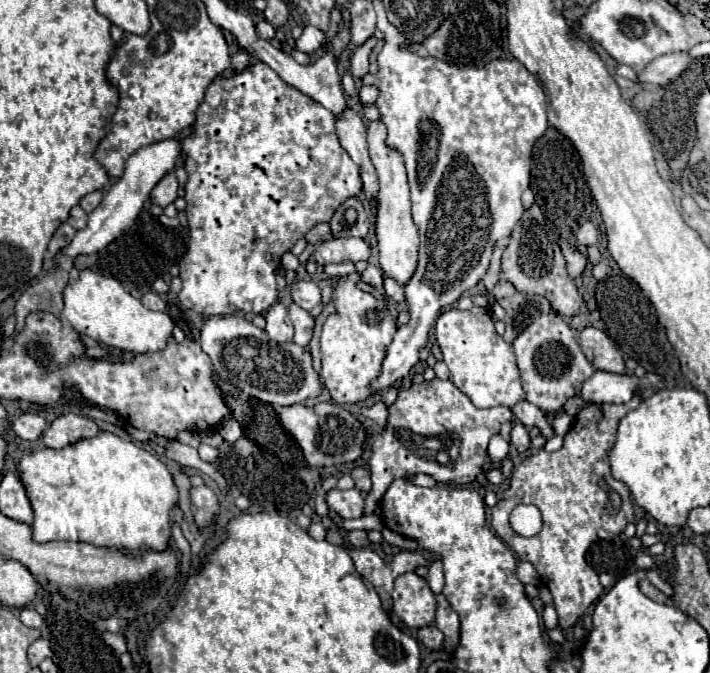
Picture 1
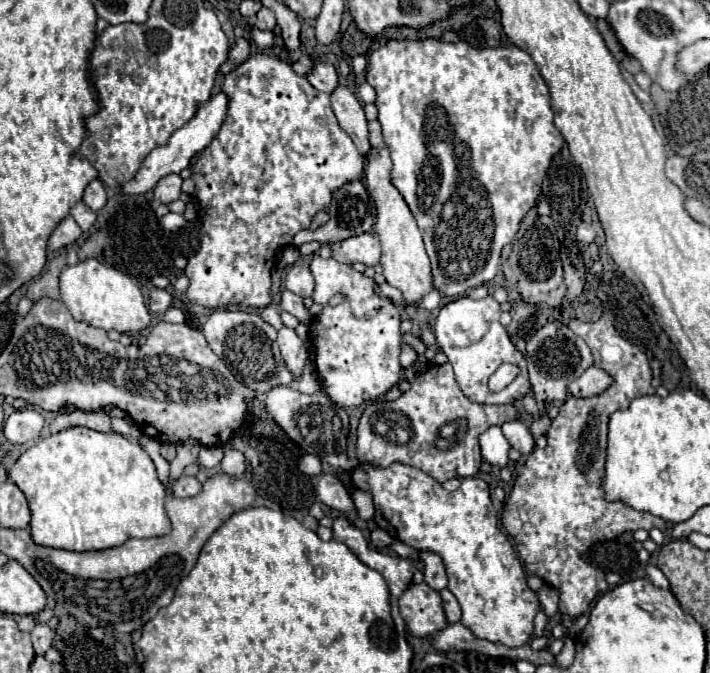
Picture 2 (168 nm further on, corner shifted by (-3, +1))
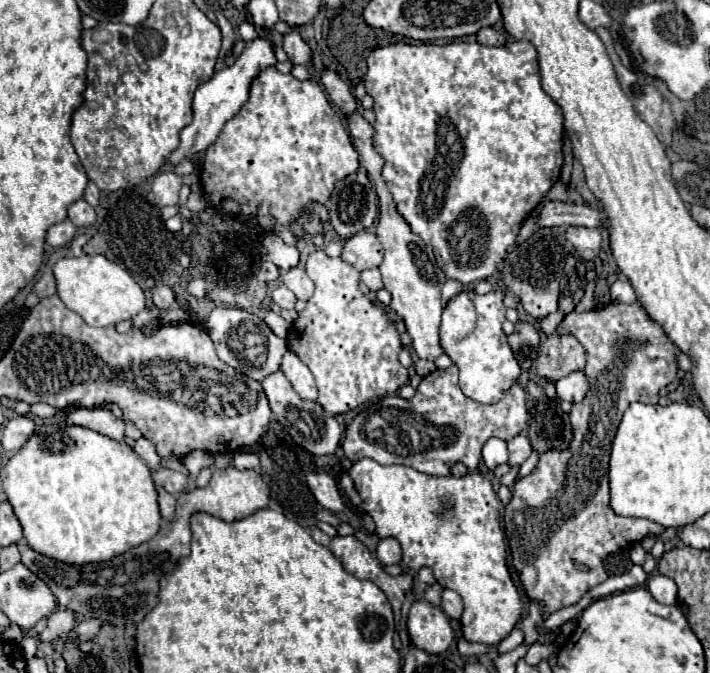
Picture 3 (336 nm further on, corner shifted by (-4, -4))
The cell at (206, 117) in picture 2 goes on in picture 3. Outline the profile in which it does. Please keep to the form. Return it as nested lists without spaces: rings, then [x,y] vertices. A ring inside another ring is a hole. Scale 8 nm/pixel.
[[[256,38],[256,40],[252,40],[252,42],[246,44],[244,52],[240,54],[240,58],[230,68],[224,68],[224,70],[216,72],[210,82],[198,86],[198,90],[194,94],[194,102],[192,102],[194,120],[192,120],[192,124],[188,124],[180,132],[180,146],[166,158],[166,162],[172,164],[172,166],[176,166],[176,164],[180,164],[184,160],[190,160],[194,154],[204,152],[208,146],[212,146],[216,142],[216,136],[220,134],[222,126],[232,116],[236,116],[236,112],[248,100],[250,82],[254,80],[254,76],[260,70],[264,70],[268,66],[274,66],[274,64],[276,64],[276,58],[274,58],[274,52],[272,52],[272,42],[266,40],[266,38]]]

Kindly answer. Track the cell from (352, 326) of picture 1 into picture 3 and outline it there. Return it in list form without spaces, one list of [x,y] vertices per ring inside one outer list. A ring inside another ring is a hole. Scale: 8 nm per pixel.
[[[316,250],[308,256],[306,272],[316,284],[314,296],[308,300],[306,308],[300,312],[300,318],[294,322],[288,332],[288,348],[298,354],[298,358],[310,368],[318,386],[318,402],[330,414],[344,414],[348,410],[356,410],[372,398],[396,394],[402,384],[408,382],[408,370],[400,364],[398,354],[402,350],[400,334],[390,320],[388,312],[376,302],[368,300],[358,290],[360,272],[340,258],[328,258],[324,250]]]

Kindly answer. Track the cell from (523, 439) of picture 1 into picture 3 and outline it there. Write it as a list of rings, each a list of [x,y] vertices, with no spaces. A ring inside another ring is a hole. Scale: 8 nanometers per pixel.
[[[518,434],[518,436],[514,436],[512,440],[508,440],[508,452],[510,452],[508,464],[510,464],[510,466],[518,466],[518,464],[522,464],[522,462],[530,456],[532,446],[530,446],[530,442],[528,442],[526,436]]]

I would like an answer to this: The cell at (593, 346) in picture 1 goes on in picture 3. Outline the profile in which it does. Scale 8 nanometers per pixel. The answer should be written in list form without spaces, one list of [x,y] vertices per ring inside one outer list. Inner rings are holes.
[[[608,304],[594,312],[570,312],[558,326],[558,334],[572,334],[586,348],[588,364],[586,376],[590,380],[590,390],[580,404],[574,404],[570,410],[572,424],[572,444],[564,452],[544,452],[540,454],[536,470],[528,476],[518,478],[514,494],[504,512],[506,538],[510,544],[512,564],[524,584],[528,598],[540,600],[546,606],[544,618],[560,608],[576,604],[590,588],[602,584],[608,574],[602,560],[610,550],[624,548],[630,542],[640,542],[644,536],[656,534],[662,536],[664,528],[658,524],[656,530],[650,528],[650,520],[644,518],[626,518],[612,512],[608,504],[608,458],[614,434],[608,434],[608,424],[616,426],[622,420],[624,408],[630,402],[642,400],[642,394],[648,394],[648,404],[658,404],[658,390],[668,386],[676,378],[676,356],[674,344],[666,338],[662,326],[652,322],[646,310],[634,304]]]

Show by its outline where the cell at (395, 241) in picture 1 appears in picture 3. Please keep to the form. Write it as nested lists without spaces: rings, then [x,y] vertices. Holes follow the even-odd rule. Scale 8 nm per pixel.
[[[360,112],[348,118],[348,128],[352,136],[352,144],[358,150],[358,154],[364,160],[364,168],[368,172],[368,178],[372,180],[376,194],[380,198],[380,214],[378,214],[378,226],[376,226],[376,236],[384,246],[384,260],[380,264],[382,272],[382,282],[384,288],[392,294],[390,308],[402,316],[406,322],[406,330],[412,338],[412,348],[416,350],[418,358],[426,360],[436,360],[444,350],[440,348],[440,338],[438,338],[438,326],[440,326],[440,314],[442,314],[442,300],[440,300],[440,290],[446,282],[444,274],[438,274],[434,254],[426,246],[426,242],[408,228],[408,222],[396,212],[396,204],[392,200],[392,194],[388,192],[384,178],[380,176],[384,168],[384,158],[376,152],[374,148],[374,126],[368,124]]]

